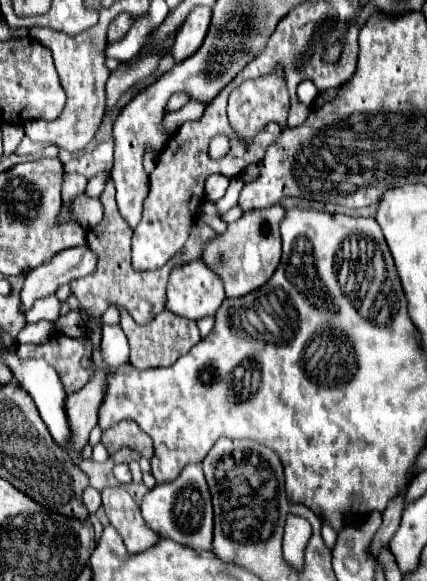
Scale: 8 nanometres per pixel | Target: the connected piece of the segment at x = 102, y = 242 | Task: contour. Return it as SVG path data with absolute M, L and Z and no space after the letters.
M108 183L106 189L100 195L100 201L104 205L104 219L102 223L98 223L96 227L88 229L88 247L92 247L94 253L98 253L98 265L96 271L84 279L78 279L72 283L74 295L78 297L78 301L82 303L84 311L88 313L88 323L86 323L86 331L88 331L88 339L92 341L92 345L100 345L102 335L100 335L100 317L104 315L104 311L110 305L118 305L124 307L132 319L138 325L146 325L148 321L152 321L162 309L164 309L164 297L166 297L166 283L168 283L168 275L170 271L182 263L200 259L202 247L206 241L210 241L216 233L202 221L196 221L190 227L190 237L184 245L184 249L180 251L180 255L172 257L162 269L154 269L154 271L134 271L132 269L132 253L130 253L130 241L132 241L132 233L134 229L120 217L116 201L114 201L114 185Z

